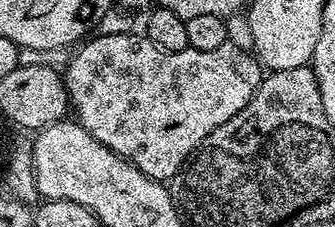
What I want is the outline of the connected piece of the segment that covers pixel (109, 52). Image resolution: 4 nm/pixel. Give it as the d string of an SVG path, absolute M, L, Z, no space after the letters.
M144 33L96 35L86 38L72 52L73 60L63 71L76 122L85 127L95 141L107 145L107 149L123 156L128 163L134 163L152 179L172 180L212 131L231 121L231 117L248 105L263 78L260 62L248 50L236 47L233 41L210 51L190 46L183 51L164 51Z

